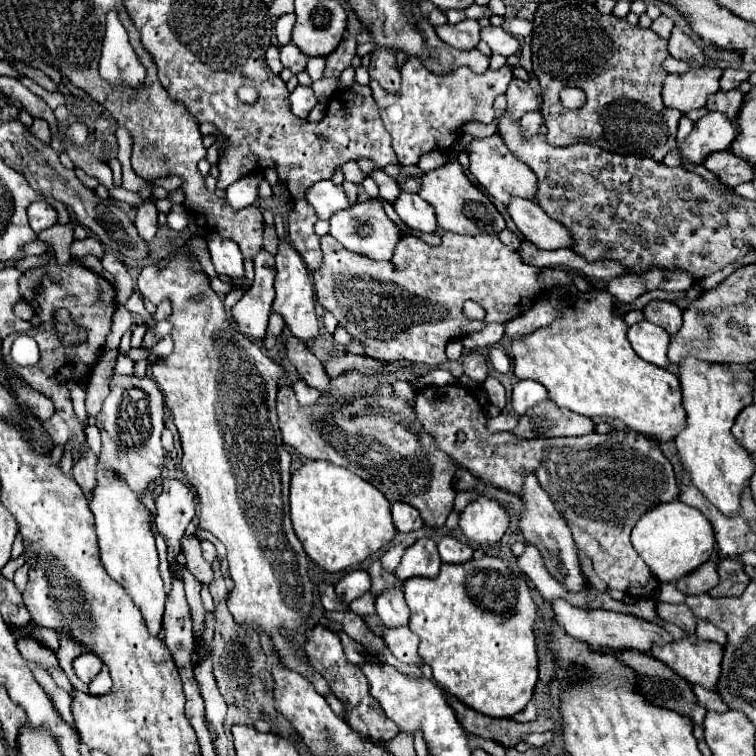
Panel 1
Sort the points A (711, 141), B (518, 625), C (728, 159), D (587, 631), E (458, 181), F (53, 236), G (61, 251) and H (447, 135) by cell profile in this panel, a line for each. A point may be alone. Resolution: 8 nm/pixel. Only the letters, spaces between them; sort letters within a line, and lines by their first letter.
A
B
C
D
E
F G
H

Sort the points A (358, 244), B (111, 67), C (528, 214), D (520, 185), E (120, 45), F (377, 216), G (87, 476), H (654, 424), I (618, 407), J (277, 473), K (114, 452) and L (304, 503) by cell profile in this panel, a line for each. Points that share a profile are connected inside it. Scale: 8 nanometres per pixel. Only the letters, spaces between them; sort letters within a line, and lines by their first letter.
A F
B E
C
D
G
H I
J
K
L

